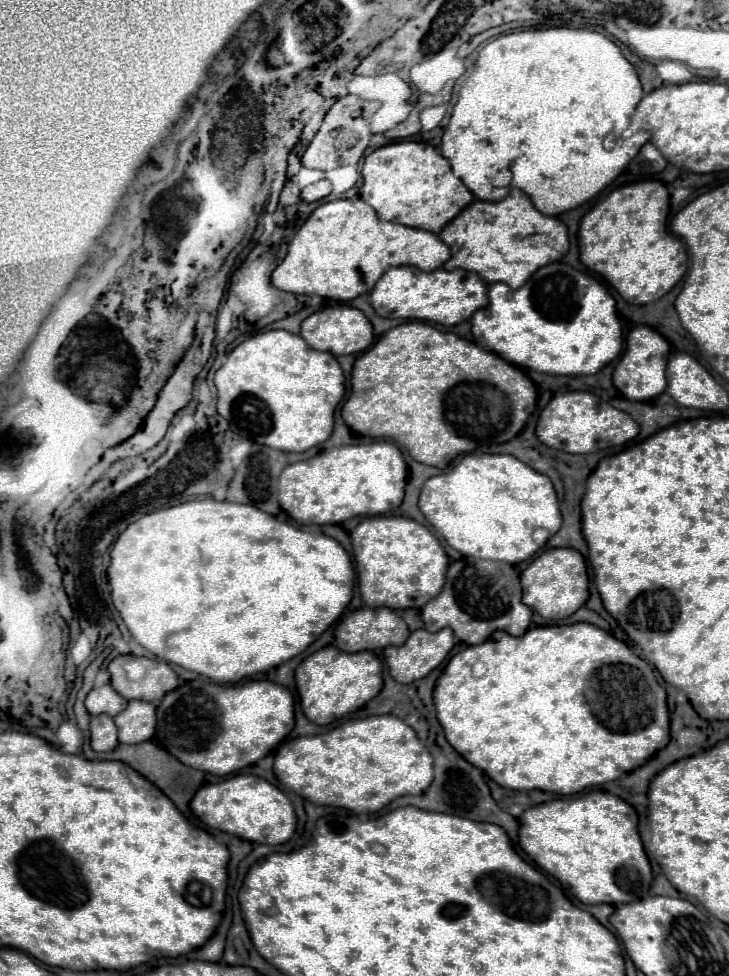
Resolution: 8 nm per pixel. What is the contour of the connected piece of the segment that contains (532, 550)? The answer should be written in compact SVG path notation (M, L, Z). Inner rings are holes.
M465 454L449 472L423 484L419 510L443 540L463 556L509 564L529 560L562 525L551 480L511 454Z

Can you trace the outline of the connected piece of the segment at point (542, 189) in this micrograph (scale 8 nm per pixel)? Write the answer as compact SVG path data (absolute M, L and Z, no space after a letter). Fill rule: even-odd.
M547 28L547 30L519 30L519 32L501 34L499 38L491 40L489 44L485 44L479 50L479 56L477 56L477 60L473 64L473 72L463 82L463 86L459 90L459 100L453 106L451 120L449 120L449 124L445 128L445 134L443 134L443 140L441 140L441 154L451 162L453 174L457 178L461 178L463 184L479 200L491 200L491 202L495 202L495 200L501 200L505 196L505 188L493 188L491 180L493 180L493 176L499 170L507 168L513 174L515 186L519 190L523 190L533 200L535 208L541 214L557 216L557 214L563 214L567 210L573 210L573 208L581 206L583 202L591 200L601 190L605 190L623 172L623 168L629 164L629 160L635 158L635 154L641 150L641 146L649 140L649 132L639 132L639 134L635 134L633 138L627 138L627 140L621 138L621 132L629 126L631 114L635 112L635 108L637 108L637 104L639 104L641 98L643 98L643 90L641 90L641 82L639 82L639 76L637 76L635 68L621 54L621 50L619 50L617 44L613 44L607 36L603 36L603 34L595 32L595 30L587 30L587 28ZM607 134L615 134L617 136L617 142L615 142L613 150L605 150L603 148L603 140L605 140Z

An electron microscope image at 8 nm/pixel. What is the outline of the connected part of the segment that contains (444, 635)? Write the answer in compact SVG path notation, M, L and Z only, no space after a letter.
M419 628L411 632L403 646L387 646L381 650L383 660L389 666L391 656L391 676L401 684L411 684L415 680L425 678L431 670L435 670L451 652L455 644L455 636L451 628L443 628L441 632L427 632Z

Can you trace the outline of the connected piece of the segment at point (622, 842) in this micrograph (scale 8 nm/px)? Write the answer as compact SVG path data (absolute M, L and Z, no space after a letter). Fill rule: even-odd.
M593 790L575 798L555 798L527 808L519 818L519 846L545 872L561 880L583 904L619 904L647 896L651 886L651 864L637 834L637 812L619 796Z

